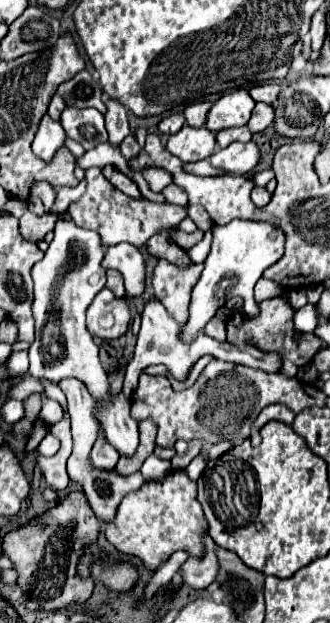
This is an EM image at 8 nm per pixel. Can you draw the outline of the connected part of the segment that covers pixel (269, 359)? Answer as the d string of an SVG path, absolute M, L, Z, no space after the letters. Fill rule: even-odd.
M157 298L149 300L145 310L143 310L143 316L141 316L141 330L139 330L139 336L137 336L137 348L135 348L135 356L133 360L127 364L127 372L125 372L125 384L123 384L123 394L133 394L135 386L137 386L137 378L141 374L143 368L151 366L151 364L163 364L167 366L167 370L175 376L175 380L179 382L185 382L189 372L193 370L195 362L203 356L213 356L217 360L227 360L227 362L237 362L237 364L243 364L243 366L249 366L249 368L255 368L255 370L263 370L267 374L275 374L275 372L281 372L281 356L277 352L265 352L265 350L259 350L255 346L233 346L229 342L219 342L211 336L207 336L205 332L199 332L199 336L193 340L193 342L183 342L179 338L181 334L181 326L175 322L175 318L165 310L165 306L161 306L161 302L157 302Z

